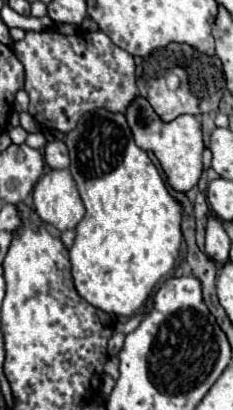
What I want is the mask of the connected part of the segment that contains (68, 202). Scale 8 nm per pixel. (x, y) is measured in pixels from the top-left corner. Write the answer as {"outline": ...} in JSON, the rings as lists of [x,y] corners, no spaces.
{"outline":[[[67,169],[45,173],[33,189],[33,201],[37,215],[59,231],[75,229],[85,215],[85,205]]]}

